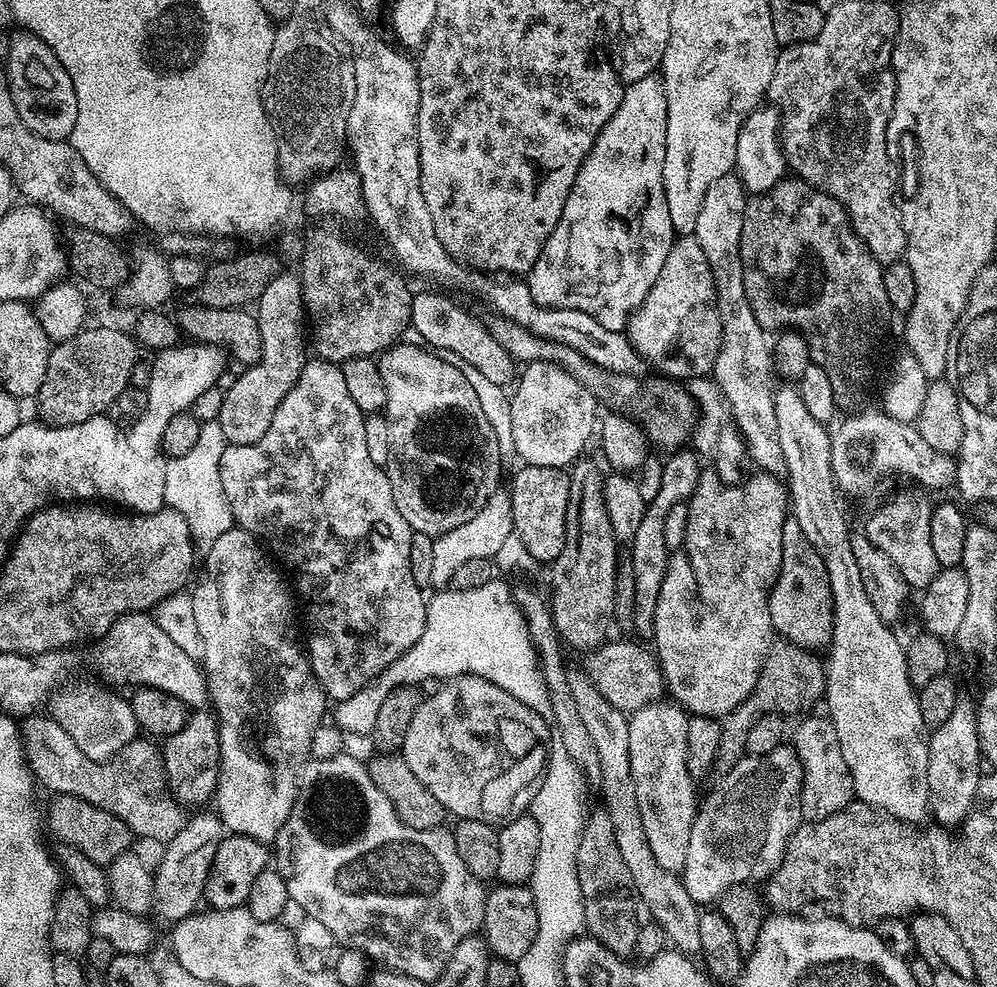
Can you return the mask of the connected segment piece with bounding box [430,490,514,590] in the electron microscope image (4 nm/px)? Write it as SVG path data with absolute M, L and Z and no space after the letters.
M493 491L488 501L478 510L478 514L470 518L470 522L462 522L462 526L454 526L449 532L433 539L434 559L430 561L430 585L433 589L447 589L453 583L451 580L455 578L456 571L474 563L475 560L491 561L505 545L506 538L514 535L512 498L507 491L500 491Z

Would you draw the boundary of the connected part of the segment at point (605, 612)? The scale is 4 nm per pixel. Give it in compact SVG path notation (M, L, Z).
M581 458L571 465L570 475L568 478L568 485L570 486L570 494L568 495L568 505L566 506L566 538L562 546L562 554L558 554L558 558L551 561L550 568L552 568L552 600L550 596L550 607L552 609L552 621L556 627L556 632L560 635L561 641L565 645L568 644L572 648L582 648L581 650L594 649L609 639L608 627L613 627L613 614L614 614L614 594L616 582L616 569L618 567L618 560L616 560L616 547L618 541L611 528L610 518L607 516L606 502L603 498L603 488L605 473L600 473L600 468L592 460Z

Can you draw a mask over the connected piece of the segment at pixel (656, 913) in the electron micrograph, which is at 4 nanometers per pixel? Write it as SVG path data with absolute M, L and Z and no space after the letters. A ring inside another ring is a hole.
M583 674L571 677L570 694L574 694L574 703L576 703L578 715L582 718L582 723L585 724L591 740L594 741L594 750L598 750L598 766L600 767L598 783L600 783L600 796L604 799L601 800L602 807L610 814L610 822L614 822L614 838L618 838L618 850L622 850L622 862L626 862L626 870L630 870L632 889L636 892L636 899L642 905L643 911L645 908L652 915L649 917L664 932L667 943L673 949L685 954L699 953L698 924L702 913L701 909L698 907L696 900L690 898L690 894L686 894L686 886L683 879L677 873L666 872L662 870L662 866L658 866L657 859L654 858L654 854L644 838L642 822L638 814L638 798L634 795L634 778L630 774L628 716L615 709L610 702L602 698L602 694L594 688Z

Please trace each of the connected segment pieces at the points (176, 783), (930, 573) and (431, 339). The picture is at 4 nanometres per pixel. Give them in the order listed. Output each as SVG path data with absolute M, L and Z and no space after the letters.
M193 711L185 726L172 736L165 737L161 747L165 779L169 793L182 808L201 807L215 795L219 776L221 742L219 723L209 711Z
M910 486L901 492L896 492L872 517L868 525L863 525L864 531L894 562L894 566L902 574L905 584L912 590L923 590L934 581L936 573L941 570L938 558L934 558L934 549L930 543L930 518L932 517L933 501L928 501L928 496L919 487Z
M438 292L413 293L409 325L424 340L422 342L425 345L444 354L458 356L463 361L461 363L474 367L493 384L507 387L515 381L516 362L493 338L491 329L446 295Z

